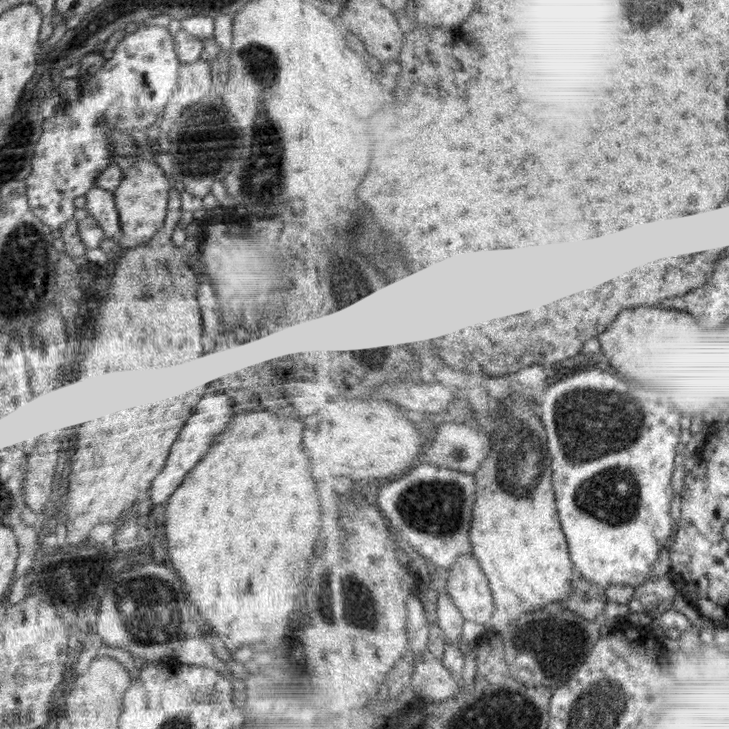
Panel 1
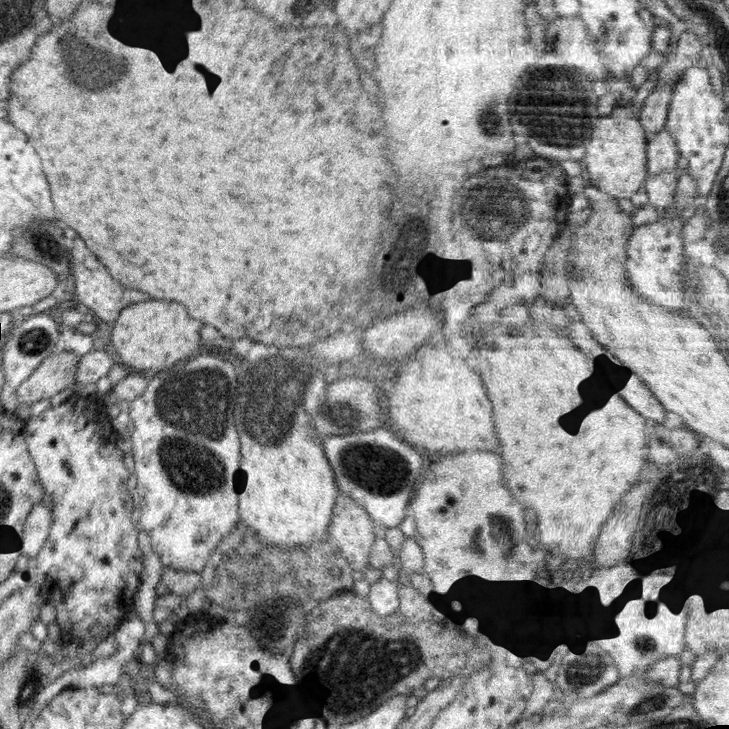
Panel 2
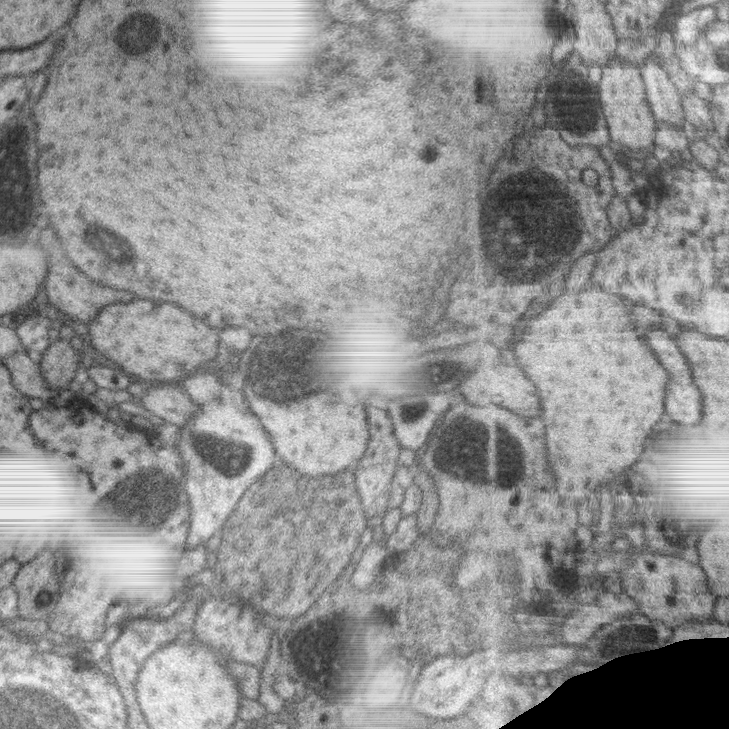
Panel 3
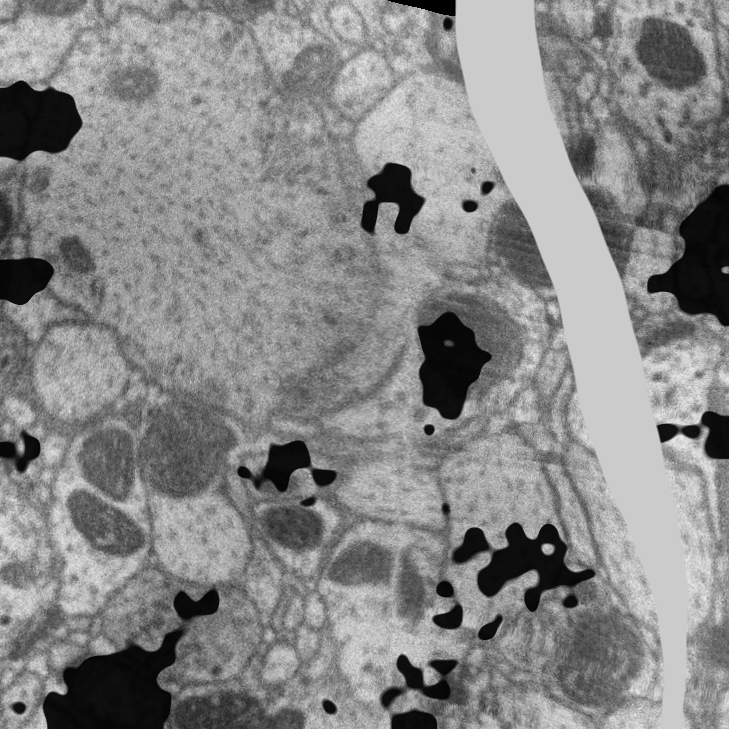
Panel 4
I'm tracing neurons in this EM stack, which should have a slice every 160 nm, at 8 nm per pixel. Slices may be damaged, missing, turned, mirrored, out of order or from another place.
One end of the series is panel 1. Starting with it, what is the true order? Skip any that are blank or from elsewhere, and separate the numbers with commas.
1, 2, 4, 3

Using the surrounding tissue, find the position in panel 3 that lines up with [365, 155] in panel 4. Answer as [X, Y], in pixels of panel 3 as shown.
[414, 40]

